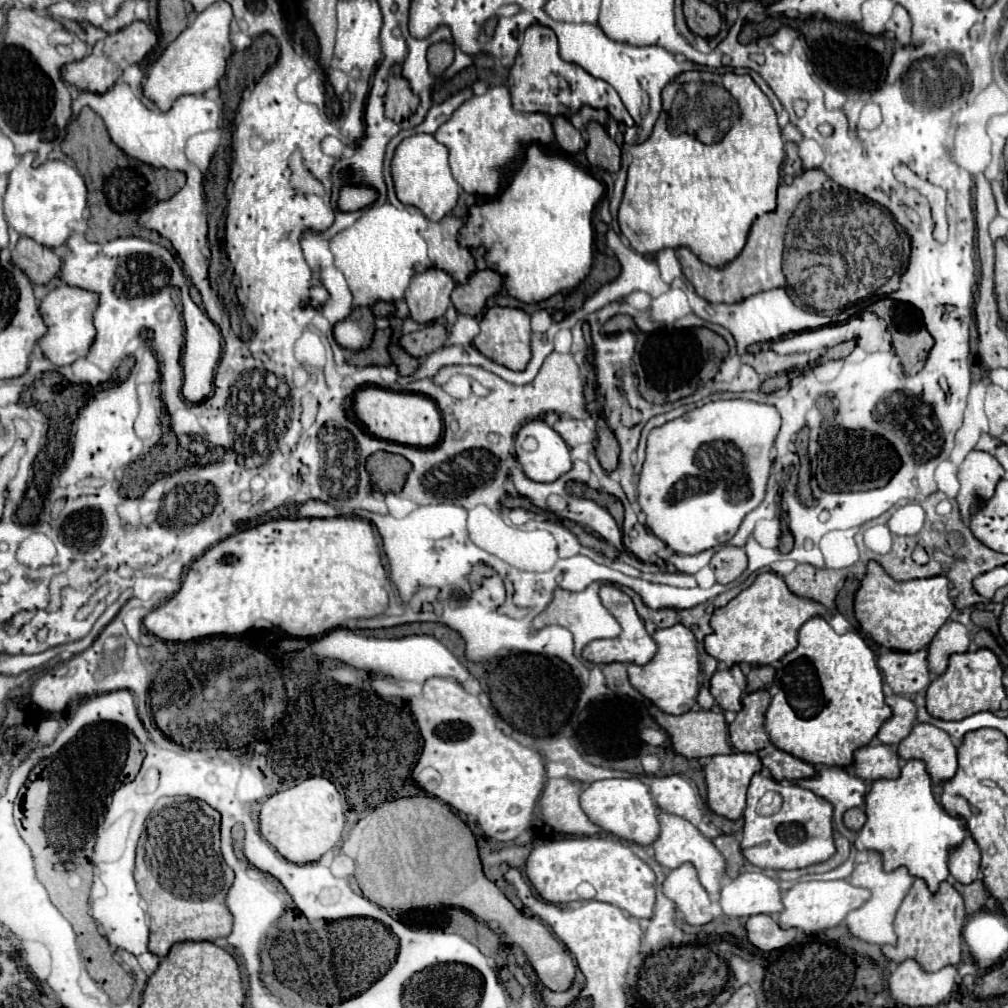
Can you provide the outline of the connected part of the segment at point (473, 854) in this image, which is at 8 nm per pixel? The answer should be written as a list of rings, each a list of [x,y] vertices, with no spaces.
[[[437,797],[387,801],[369,811],[349,833],[343,853],[355,861],[355,879],[363,895],[385,909],[417,909],[429,903],[459,907],[477,921],[495,923],[507,939],[523,949],[541,983],[551,991],[567,991],[575,963],[561,941],[535,919],[519,913],[513,903],[481,871],[477,843],[469,827]]]

